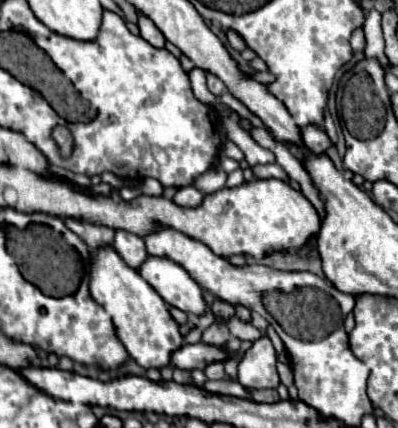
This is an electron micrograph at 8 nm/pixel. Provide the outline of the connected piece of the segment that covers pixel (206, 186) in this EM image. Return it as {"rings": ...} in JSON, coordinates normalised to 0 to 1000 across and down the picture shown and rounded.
{"rings":[[[533,390],[528,400],[518,400],[518,404],[508,404],[503,414],[492,414],[482,432],[487,432],[503,451],[528,456],[528,451],[543,451],[548,442],[563,437],[568,414],[573,414],[573,409],[568,409],[553,390]]]}

